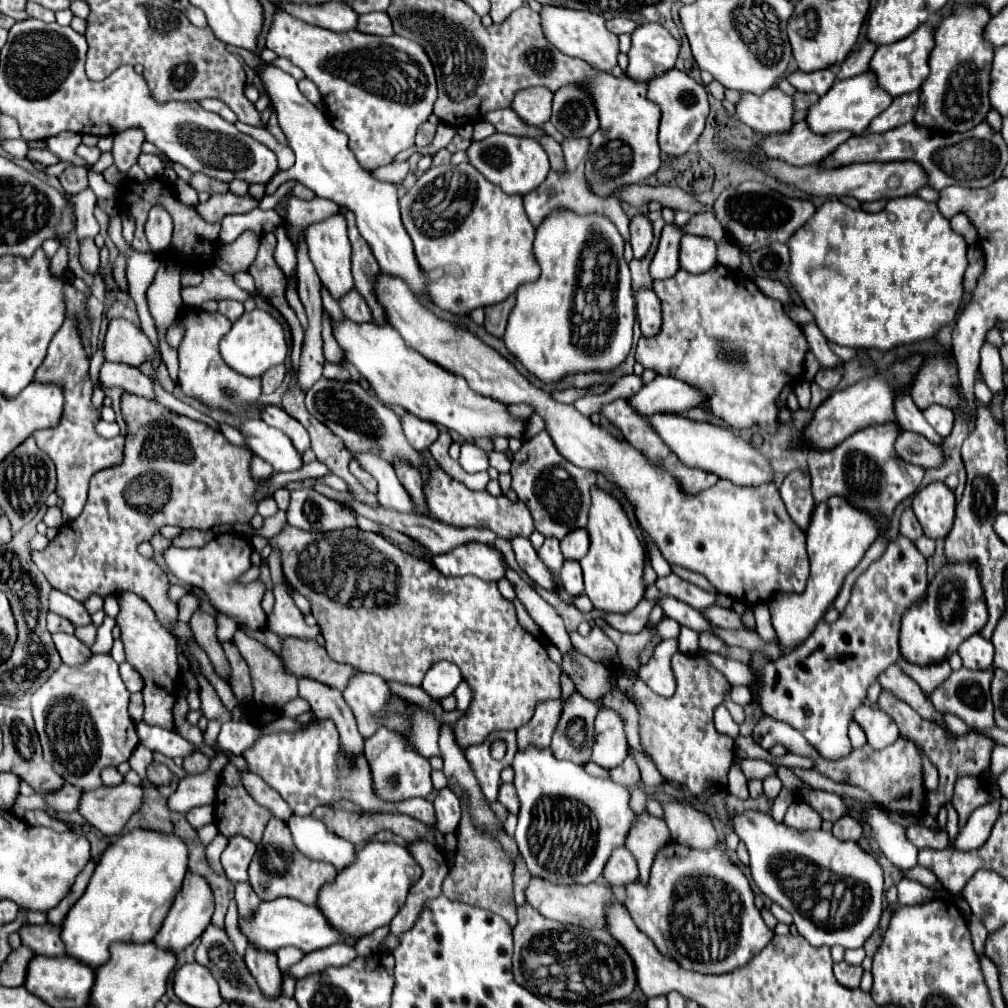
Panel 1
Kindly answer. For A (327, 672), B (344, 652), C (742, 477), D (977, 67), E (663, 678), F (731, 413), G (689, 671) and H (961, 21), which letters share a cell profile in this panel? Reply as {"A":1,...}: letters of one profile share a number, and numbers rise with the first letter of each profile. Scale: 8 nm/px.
{"A":1,"B":2,"C":3,"D":4,"E":5,"F":6,"G":7,"H":4}

